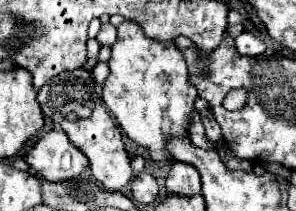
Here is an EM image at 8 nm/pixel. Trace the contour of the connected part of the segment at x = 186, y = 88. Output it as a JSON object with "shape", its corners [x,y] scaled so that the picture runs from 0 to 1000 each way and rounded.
{"shape":[[[419,100],[399,128],[399,185],[378,213],[378,270],[365,289],[372,355],[351,384],[345,479],[385,536],[419,630],[473,697],[507,706],[514,763],[541,791],[581,773],[581,744],[554,716],[561,649],[628,649],[635,564],[655,526],[662,412],[635,393],[628,289],[581,194],[520,194],[480,156],[480,137]]]}

